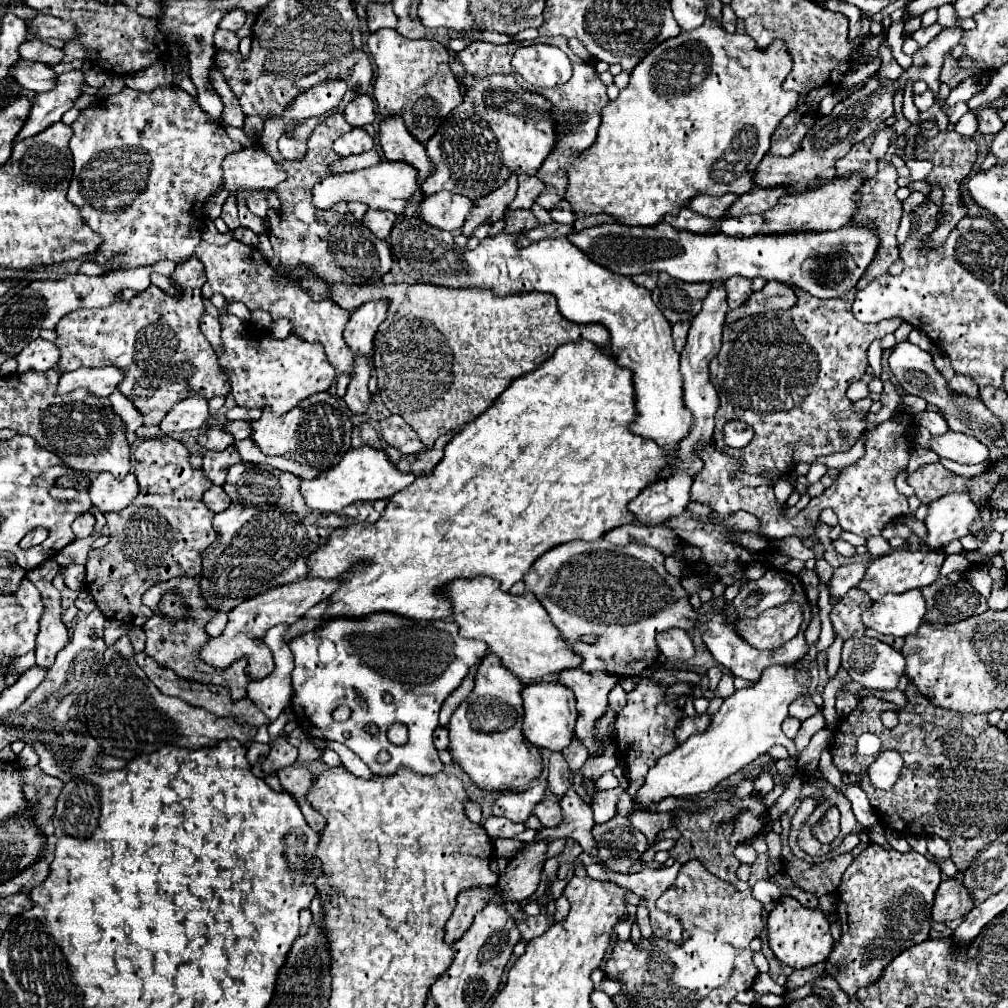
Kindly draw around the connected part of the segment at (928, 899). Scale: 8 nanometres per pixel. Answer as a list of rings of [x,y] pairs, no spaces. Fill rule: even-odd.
[[[869,844],[855,858],[837,888],[841,938],[825,964],[825,972],[837,980],[845,994],[853,996],[859,988],[877,982],[895,956],[929,938],[931,908],[939,882],[939,866],[915,850],[901,854]]]

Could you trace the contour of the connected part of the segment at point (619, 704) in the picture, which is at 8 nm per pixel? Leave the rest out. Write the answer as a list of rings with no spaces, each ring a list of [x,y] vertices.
[[[615,684],[613,686],[613,690],[609,692],[609,706],[611,706],[611,710],[617,714],[623,706],[625,706],[625,692],[623,692],[623,688],[619,686],[619,684]]]

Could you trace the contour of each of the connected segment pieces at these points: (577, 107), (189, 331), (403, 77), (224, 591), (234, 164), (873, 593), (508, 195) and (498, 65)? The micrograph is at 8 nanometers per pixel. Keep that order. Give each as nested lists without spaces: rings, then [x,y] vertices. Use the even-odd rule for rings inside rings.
[[[563,36],[537,38],[535,42],[547,42],[547,44],[553,44],[553,46],[561,49],[571,60],[573,64],[573,76],[567,84],[563,86],[557,86],[557,88],[529,88],[529,90],[535,90],[539,92],[541,96],[545,96],[547,100],[551,100],[555,104],[553,108],[553,120],[557,122],[555,124],[555,130],[557,130],[557,146],[553,148],[553,152],[545,158],[543,166],[539,168],[537,176],[539,180],[545,184],[545,190],[537,196],[537,204],[545,210],[553,210],[561,200],[563,200],[563,194],[565,194],[565,186],[567,186],[567,166],[583,152],[587,150],[595,138],[597,138],[597,130],[599,130],[599,124],[601,124],[601,108],[609,104],[609,98],[607,98],[607,88],[605,84],[599,80],[599,74],[597,70],[583,62],[579,56],[573,54],[568,46],[568,40]]]
[[[191,256],[187,262],[177,264],[175,272],[171,274],[171,280],[183,286],[185,294],[181,298],[171,298],[151,284],[147,290],[139,292],[131,300],[115,298],[115,302],[107,308],[79,308],[67,314],[67,318],[57,322],[55,326],[55,332],[57,332],[55,344],[61,350],[57,370],[71,372],[81,366],[87,366],[87,368],[119,366],[125,372],[125,380],[121,382],[121,394],[125,394],[139,408],[139,412],[145,418],[143,420],[145,426],[161,424],[165,414],[185,398],[203,396],[211,400],[213,396],[227,396],[231,392],[227,378],[223,378],[223,370],[219,370],[219,364],[215,362],[215,350],[199,330],[199,318],[205,312],[203,296],[201,296],[201,286],[205,284],[203,264],[199,262],[199,258]]]
[[[377,30],[369,34],[367,48],[377,64],[373,96],[379,114],[383,118],[403,118],[409,134],[425,144],[437,132],[443,118],[463,100],[459,82],[447,64],[447,50],[435,40],[409,40],[395,30]]]
[[[235,464],[227,474],[223,490],[231,496],[231,506],[215,514],[213,528],[217,540],[201,554],[203,572],[199,578],[205,608],[229,612],[247,598],[259,596],[275,586],[293,582],[295,578],[279,578],[279,514],[297,514],[287,508],[287,496],[299,494],[299,480],[289,472],[275,470],[267,464]]]
[[[259,144],[223,160],[225,190],[269,190],[287,178],[285,170]]]
[[[899,548],[899,550],[893,550],[885,556],[881,556],[881,558],[875,558],[871,562],[871,566],[867,568],[863,582],[859,582],[857,588],[865,590],[873,602],[877,602],[887,592],[901,594],[911,588],[923,588],[923,586],[933,584],[939,578],[939,570],[941,570],[943,560],[945,560],[945,554],[939,554],[939,552],[921,552],[921,550],[911,552],[911,550]]]
[[[513,174],[499,190],[487,194],[485,198],[479,198],[469,212],[465,224],[461,226],[461,234],[471,236],[477,226],[481,224],[493,224],[505,216],[505,210],[509,208],[511,200],[517,194],[517,176]]]
[[[477,40],[457,56],[469,74],[483,78],[489,74],[513,74],[511,58],[517,48],[521,48],[517,42],[507,46],[495,46]]]

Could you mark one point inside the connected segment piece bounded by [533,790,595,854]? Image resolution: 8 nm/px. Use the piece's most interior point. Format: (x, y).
(577, 822)

